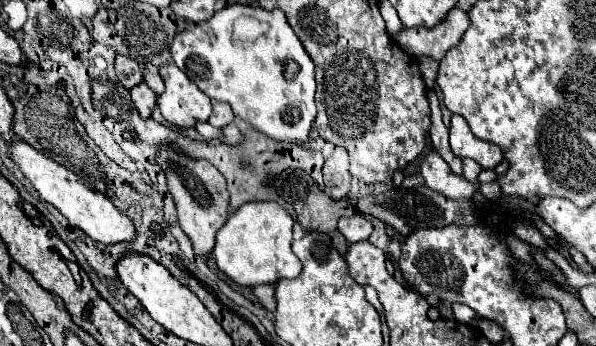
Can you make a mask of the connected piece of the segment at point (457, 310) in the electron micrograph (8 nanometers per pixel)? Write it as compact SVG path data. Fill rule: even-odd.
M452 303L452 311L454 311L456 319L462 321L462 323L470 323L472 319L478 317L478 315L468 307L468 305L460 305L460 303Z

